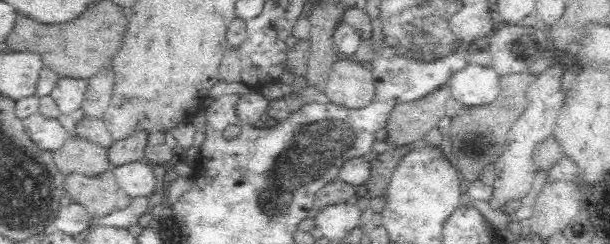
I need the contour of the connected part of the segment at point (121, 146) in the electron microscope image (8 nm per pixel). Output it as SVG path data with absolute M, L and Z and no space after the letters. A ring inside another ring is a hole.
M138 130L125 139L114 141L113 145L108 147L112 166L120 166L133 161L145 161L145 147L149 143L150 133L147 130Z

